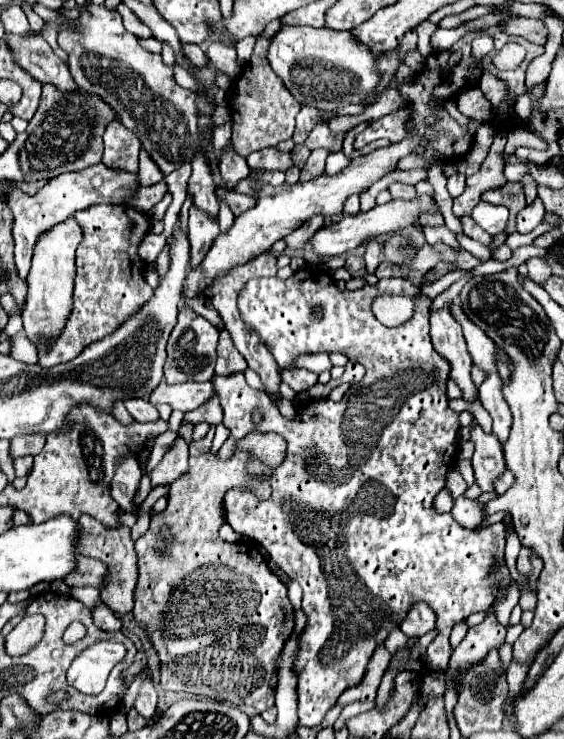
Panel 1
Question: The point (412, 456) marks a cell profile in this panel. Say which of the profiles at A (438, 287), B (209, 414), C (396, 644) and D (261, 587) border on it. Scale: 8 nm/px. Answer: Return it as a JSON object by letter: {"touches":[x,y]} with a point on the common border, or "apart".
{"A":{"touches":[424,295]},"B":{"touches":[220,406]},"C":{"touches":[390,634]},"D":{"touches":[248,490]}}

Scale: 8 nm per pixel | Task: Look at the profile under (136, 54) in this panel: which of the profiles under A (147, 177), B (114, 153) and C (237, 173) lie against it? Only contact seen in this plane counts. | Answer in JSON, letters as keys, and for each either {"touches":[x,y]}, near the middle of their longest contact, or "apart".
{"A":{"touches":[153,160]},"B":{"touches":[131,130]},"C":{"touches":[221,174]}}

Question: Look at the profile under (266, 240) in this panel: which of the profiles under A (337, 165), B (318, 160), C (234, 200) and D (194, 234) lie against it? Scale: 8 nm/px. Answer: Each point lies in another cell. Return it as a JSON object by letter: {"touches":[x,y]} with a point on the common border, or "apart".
{"A":{"touches":[339,171]},"B":{"touches":[312,178]},"C":{"touches":[248,208]},"D":{"touches":[206,252]}}

